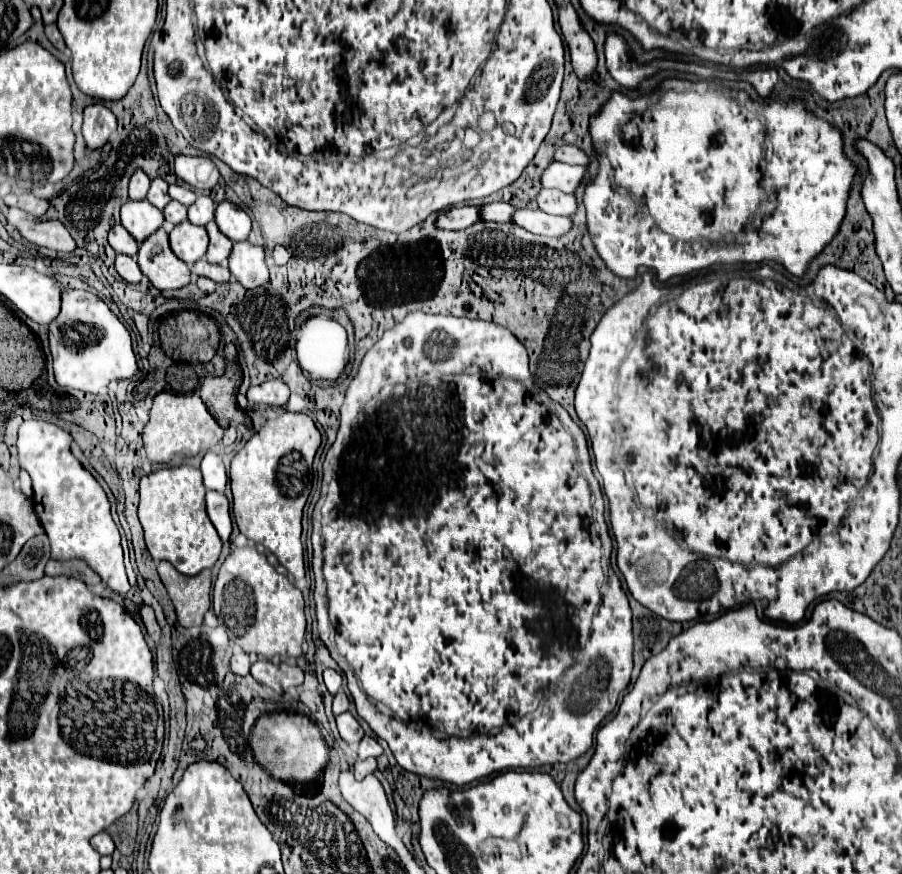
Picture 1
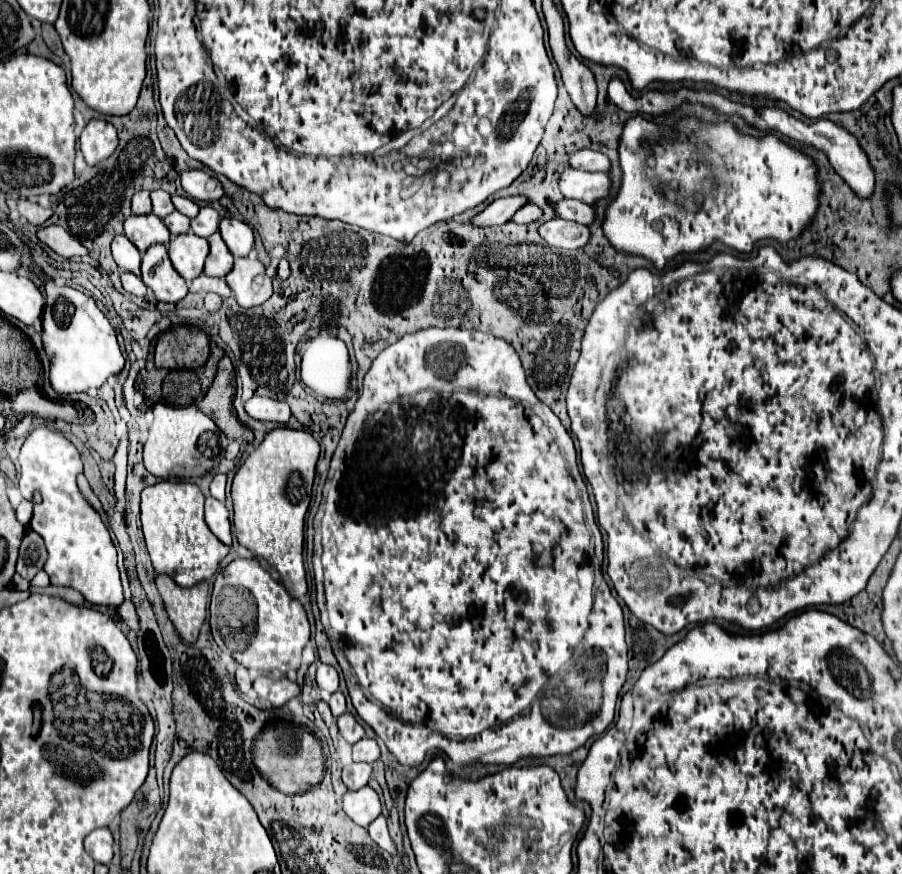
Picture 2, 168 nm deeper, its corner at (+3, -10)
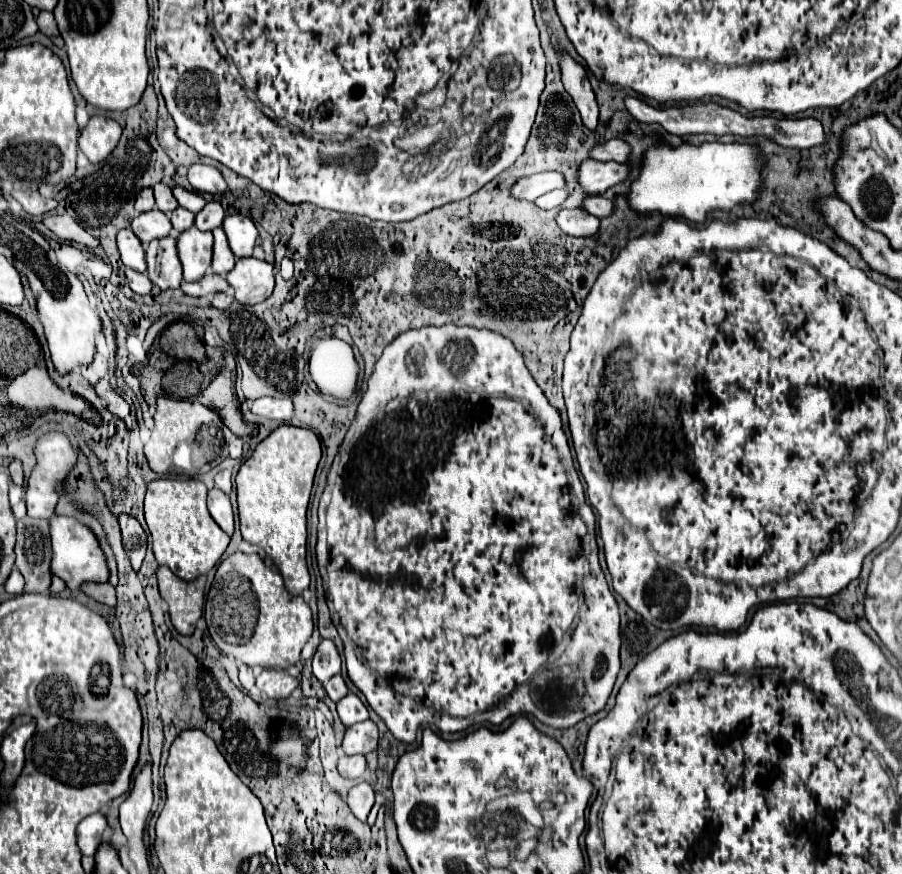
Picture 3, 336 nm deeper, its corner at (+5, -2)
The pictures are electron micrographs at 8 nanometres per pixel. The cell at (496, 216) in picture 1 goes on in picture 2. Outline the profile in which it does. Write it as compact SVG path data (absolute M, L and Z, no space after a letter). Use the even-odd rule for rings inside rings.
M527 203L525 207L521 207L515 213L513 221L515 223L533 223L533 221L539 221L541 217L543 217L543 209L539 205L535 205L535 203Z

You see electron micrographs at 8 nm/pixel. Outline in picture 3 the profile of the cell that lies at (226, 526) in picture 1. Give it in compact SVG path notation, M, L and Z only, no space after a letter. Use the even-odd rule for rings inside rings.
M211 489L207 495L207 509L213 517L213 521L227 533L233 535L233 511L231 511L231 503L229 497L221 491L221 489Z

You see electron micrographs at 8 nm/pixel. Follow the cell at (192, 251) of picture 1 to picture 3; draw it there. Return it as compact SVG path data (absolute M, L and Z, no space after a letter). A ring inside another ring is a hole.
M189 227L177 235L177 253L183 265L183 279L197 281L211 267L211 247L213 235L209 231L199 231Z

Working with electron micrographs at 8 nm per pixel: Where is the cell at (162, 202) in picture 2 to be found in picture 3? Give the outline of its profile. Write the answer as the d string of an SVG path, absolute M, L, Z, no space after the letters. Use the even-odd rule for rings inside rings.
M157 183L157 185L153 187L153 191L155 191L157 209L159 209L159 211L163 211L165 215L169 215L169 213L177 207L177 199L173 197L171 187L169 187L169 185L165 185L165 183Z

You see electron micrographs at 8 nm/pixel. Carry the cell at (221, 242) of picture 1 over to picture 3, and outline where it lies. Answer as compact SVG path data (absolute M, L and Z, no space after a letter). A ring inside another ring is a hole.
M221 227L213 229L213 237L215 237L215 245L213 245L211 269L217 275L227 275L233 269L233 265L235 265L235 255L231 253L227 237L225 237L225 231Z

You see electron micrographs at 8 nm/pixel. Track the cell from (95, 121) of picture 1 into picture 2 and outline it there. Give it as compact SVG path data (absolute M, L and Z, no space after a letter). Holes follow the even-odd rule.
M93 119L83 129L79 141L85 161L97 165L117 149L117 129L103 119Z

